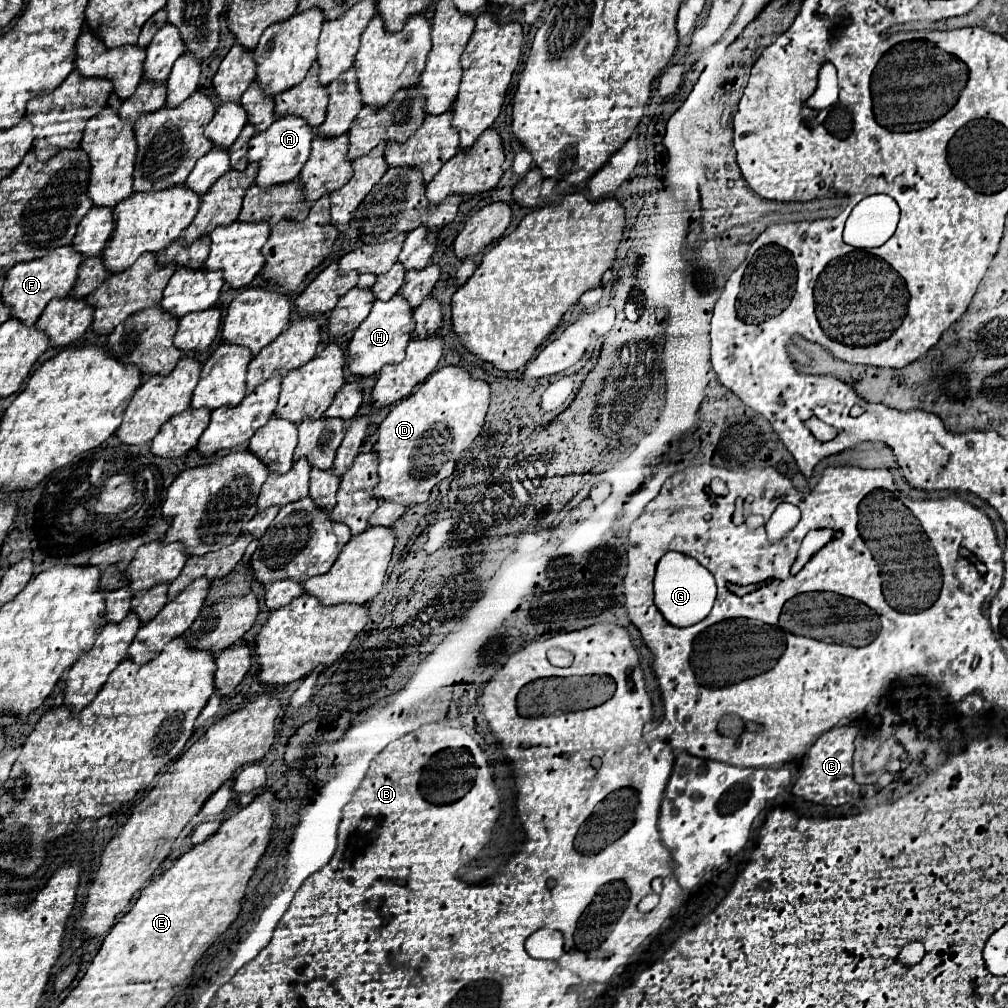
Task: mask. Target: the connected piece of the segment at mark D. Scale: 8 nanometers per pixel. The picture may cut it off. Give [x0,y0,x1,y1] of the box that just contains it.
[374,366,488,506]

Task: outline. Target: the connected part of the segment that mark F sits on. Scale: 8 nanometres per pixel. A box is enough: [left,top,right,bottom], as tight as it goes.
[2,244,84,326]

